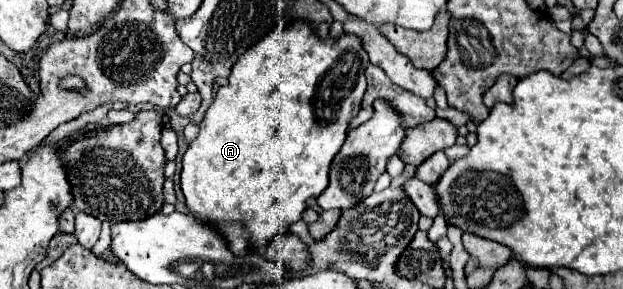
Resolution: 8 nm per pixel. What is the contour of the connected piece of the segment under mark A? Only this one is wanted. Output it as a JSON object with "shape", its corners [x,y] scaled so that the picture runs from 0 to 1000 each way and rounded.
{"shape":[[[475,69],[462,97],[437,104],[430,125],[417,131],[392,187],[382,194],[382,208],[372,228],[372,249],[369,249],[369,270],[366,270],[366,298],[356,298],[356,304],[347,311],[337,374],[327,388],[327,408],[321,422],[321,457],[305,491],[305,505],[302,505],[302,519],[299,519],[295,547],[292,547],[292,595],[289,595],[292,664],[295,664],[295,685],[299,685],[302,727],[311,747],[343,775],[356,803],[356,817],[363,817],[363,837],[366,837],[366,851],[372,858],[376,879],[392,879],[398,858],[411,865],[417,851],[427,851],[430,830],[437,830],[437,817],[462,796],[465,775],[478,768],[485,734],[488,734],[488,720],[491,720],[491,699],[498,685],[514,678],[514,664],[526,644],[530,567],[533,567],[539,526],[549,512],[549,498],[555,484],[559,429],[575,394],[581,332],[587,318],[587,270],[584,270],[587,228],[591,228],[591,187],[587,187],[584,159],[581,159],[581,138],[575,125],[549,118],[546,131],[533,131],[533,125],[510,131],[507,111],[501,104],[498,76],[491,76],[491,69]]]}

